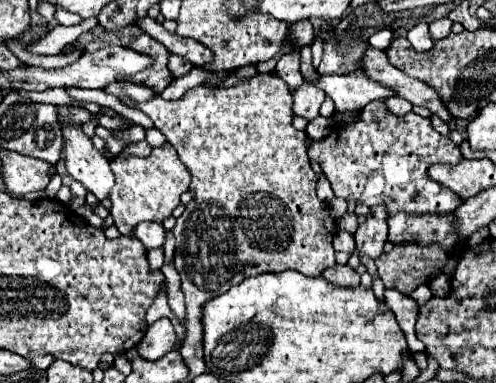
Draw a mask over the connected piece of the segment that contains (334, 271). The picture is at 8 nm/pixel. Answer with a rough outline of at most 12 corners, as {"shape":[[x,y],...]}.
{"shape":[[348,264],[330,266],[322,276],[340,286],[358,286],[360,276]]}

